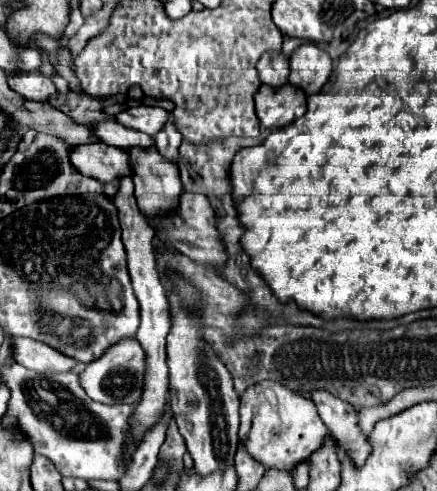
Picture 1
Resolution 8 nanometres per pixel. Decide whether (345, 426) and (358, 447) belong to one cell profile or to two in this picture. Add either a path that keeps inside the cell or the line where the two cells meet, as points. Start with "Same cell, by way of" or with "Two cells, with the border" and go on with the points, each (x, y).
Same cell, by way of (345, 439)

